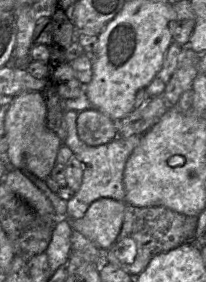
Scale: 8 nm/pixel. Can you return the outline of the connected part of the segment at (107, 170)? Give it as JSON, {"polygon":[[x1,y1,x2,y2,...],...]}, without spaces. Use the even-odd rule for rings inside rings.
{"polygon":[[63,110,64,120,67,126,67,137,64,144,66,144,73,151,74,156,84,164,83,181,74,197,66,201,51,191,44,179,40,179,29,172,23,172,50,200,58,217,63,218,68,215,68,217,73,220,82,218,90,205,100,198,111,198,121,202,125,201,126,192,123,183,125,166,128,158,138,146,142,137,142,135,133,135,128,138,117,136,106,144,89,146,82,141,78,135,77,118,79,113,80,112,74,110]]}

